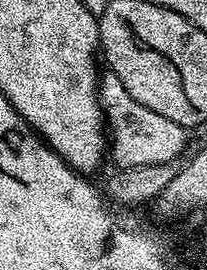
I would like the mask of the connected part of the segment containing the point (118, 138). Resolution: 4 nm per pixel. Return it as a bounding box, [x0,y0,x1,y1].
[99,70,188,169]

